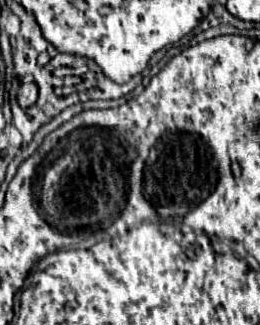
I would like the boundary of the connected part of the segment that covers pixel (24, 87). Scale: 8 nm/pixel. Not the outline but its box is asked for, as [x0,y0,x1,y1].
[18,83,38,107]

